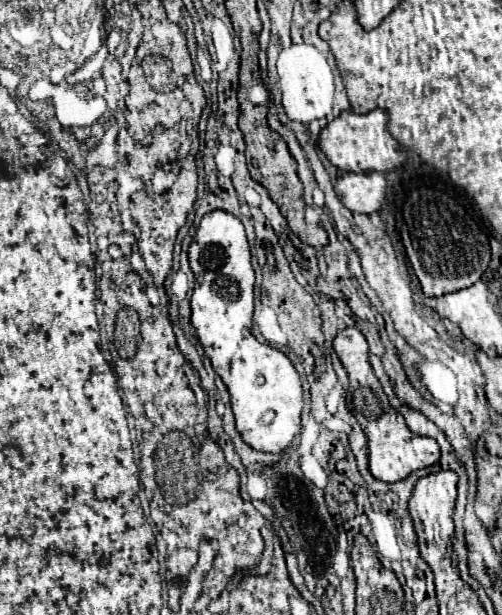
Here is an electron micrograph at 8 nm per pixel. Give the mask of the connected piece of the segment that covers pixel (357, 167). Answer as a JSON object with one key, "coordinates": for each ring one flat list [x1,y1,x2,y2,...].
{"coordinates":[[351,110,341,112,321,130,319,148,329,162,343,172,387,172,405,162,405,154,401,152,397,140,393,140,387,132,387,116,383,110,373,110,367,114,355,114]]}

